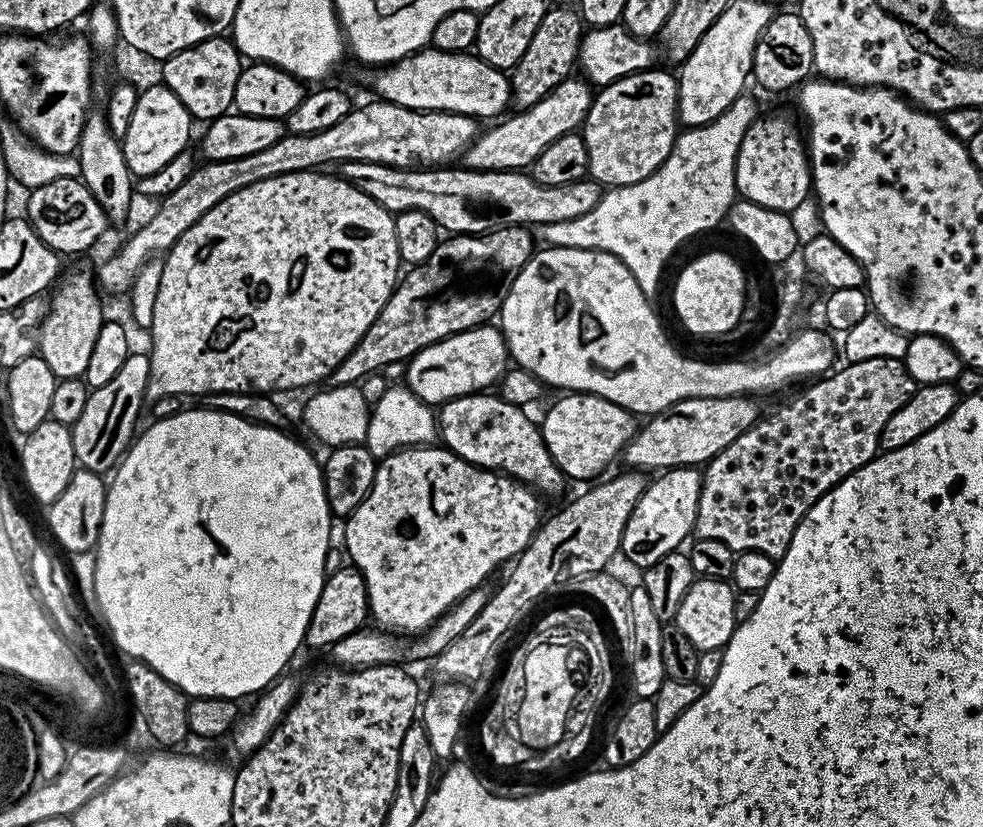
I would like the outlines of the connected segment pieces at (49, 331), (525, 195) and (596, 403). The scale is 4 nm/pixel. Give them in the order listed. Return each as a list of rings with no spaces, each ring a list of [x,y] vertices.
[[[72,272],[64,281],[62,280],[55,285],[54,291],[51,293],[51,296],[53,295],[52,304],[50,300],[44,319],[40,321],[38,355],[46,362],[46,366],[50,366],[50,370],[57,380],[79,380],[90,363],[90,353],[94,350],[94,342],[98,342],[98,330],[102,330],[106,316],[104,316],[103,306],[100,305],[101,293],[98,291],[97,281],[93,277],[91,280],[84,272]]]
[[[345,160],[339,165],[338,172],[387,212],[424,212],[437,229],[444,231],[445,228],[445,233],[462,236],[483,234],[494,228],[506,228],[509,224],[539,226],[573,220],[590,211],[598,199],[597,189],[587,188],[584,182],[567,184],[565,188],[546,188],[520,170],[478,172],[475,168],[452,167],[456,166],[391,168],[389,164],[378,162]]]
[[[588,392],[564,394],[548,408],[542,420],[544,441],[554,462],[569,481],[588,480],[611,466],[638,431],[637,417],[622,406]]]

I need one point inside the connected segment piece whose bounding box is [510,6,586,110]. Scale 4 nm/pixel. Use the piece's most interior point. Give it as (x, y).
(553, 52)

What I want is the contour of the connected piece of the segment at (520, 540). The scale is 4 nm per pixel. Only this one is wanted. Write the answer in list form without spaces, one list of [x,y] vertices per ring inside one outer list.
[[[413,446],[402,448],[399,452],[391,452],[389,456],[383,457],[377,463],[376,477],[372,483],[370,494],[354,510],[352,516],[347,517],[344,528],[344,544],[348,547],[348,556],[357,572],[364,580],[364,585],[368,591],[368,611],[371,619],[377,620],[381,624],[381,629],[389,633],[396,634],[400,632],[414,632],[413,634],[423,633],[429,629],[441,616],[446,615],[449,609],[455,607],[468,591],[474,591],[475,588],[481,587],[483,581],[495,570],[499,564],[507,565],[515,561],[521,552],[526,550],[526,546],[532,541],[532,535],[539,530],[542,523],[540,516],[540,500],[533,489],[527,484],[522,484],[518,480],[512,479],[511,476],[505,476],[502,472],[493,472],[486,468],[480,468],[476,464],[466,462],[460,456],[456,456],[446,447],[443,446]]]

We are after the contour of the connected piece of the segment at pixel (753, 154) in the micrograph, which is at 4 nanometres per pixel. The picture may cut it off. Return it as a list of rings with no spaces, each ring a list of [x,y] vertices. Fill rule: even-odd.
[[[768,116],[757,118],[746,130],[746,138],[742,138],[742,146],[736,159],[736,190],[743,199],[751,204],[769,208],[775,212],[795,213],[800,204],[800,196],[809,195],[812,186],[810,157],[806,147],[805,137],[784,116]],[[780,188],[784,188],[785,196],[780,196]]]

